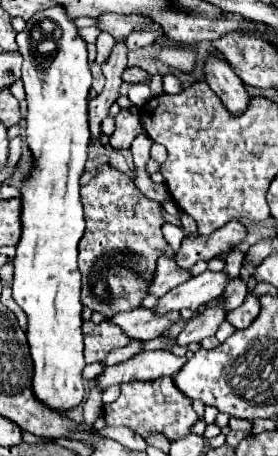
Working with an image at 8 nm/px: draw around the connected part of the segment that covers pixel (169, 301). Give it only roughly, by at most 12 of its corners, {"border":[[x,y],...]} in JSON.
{"border":[[223,271],[191,277],[151,311],[159,317],[183,307],[197,311],[217,299],[229,279]]}

